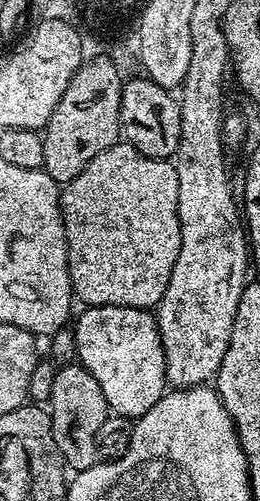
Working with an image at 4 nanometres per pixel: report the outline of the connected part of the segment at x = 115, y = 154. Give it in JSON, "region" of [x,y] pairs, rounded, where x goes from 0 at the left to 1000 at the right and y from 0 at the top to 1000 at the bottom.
{"region":[[[481,281],[435,285],[400,305],[369,305],[231,381],[281,595],[331,613],[604,615],[631,577],[646,577],[662,529],[692,513],[688,393],[692,361],[654,317],[554,313],[554,305]]]}

